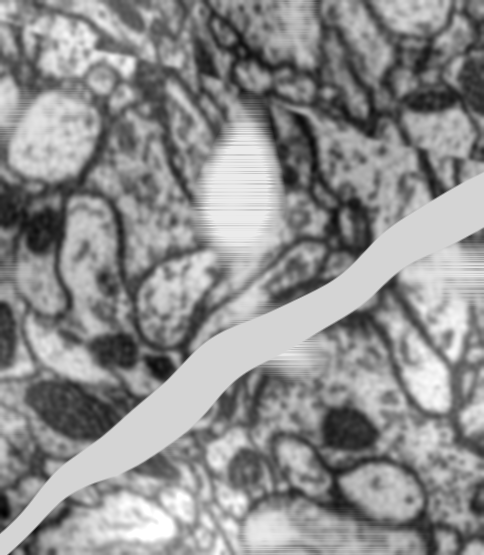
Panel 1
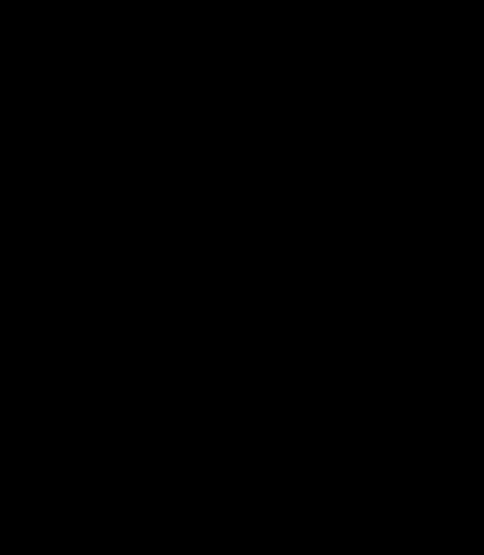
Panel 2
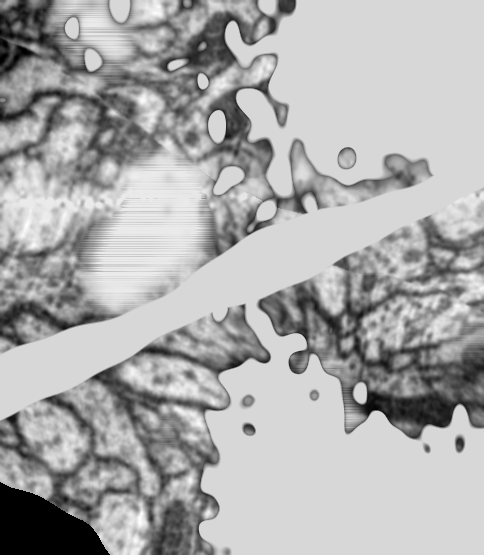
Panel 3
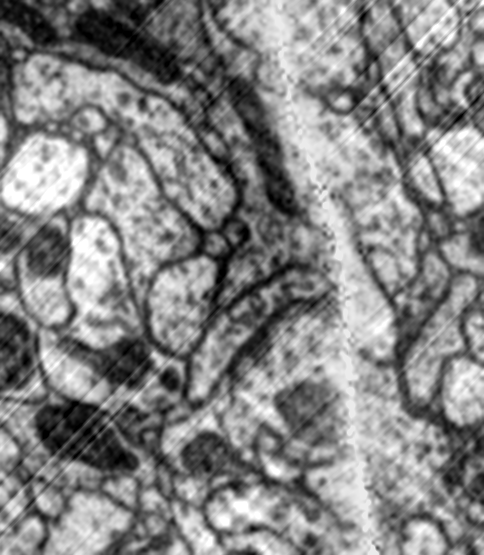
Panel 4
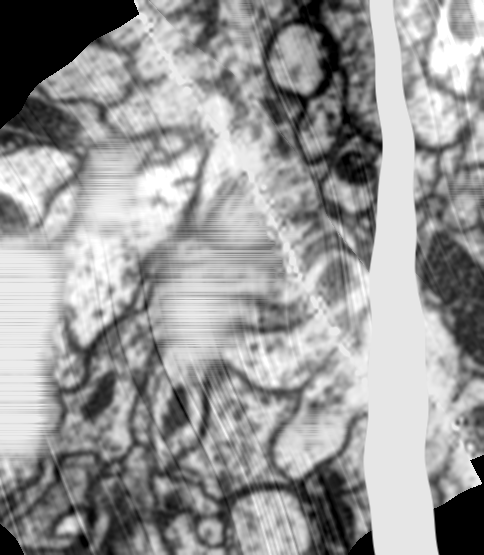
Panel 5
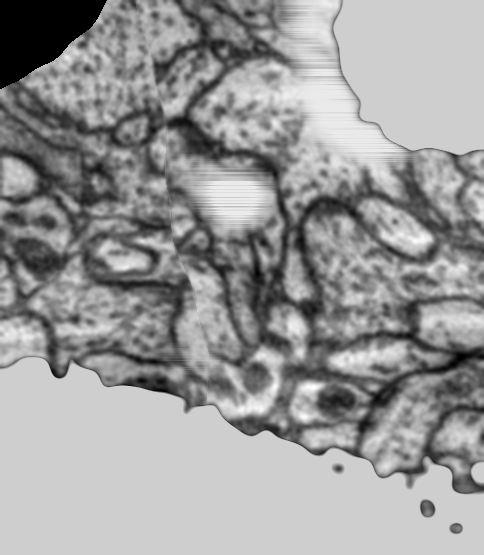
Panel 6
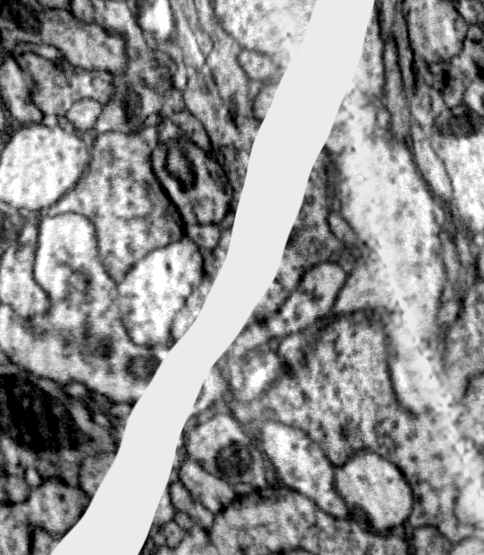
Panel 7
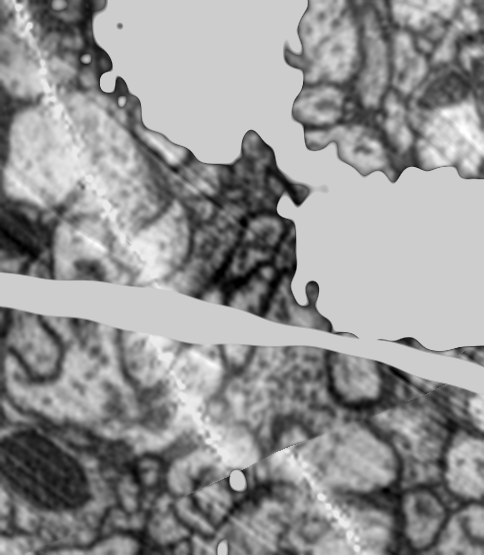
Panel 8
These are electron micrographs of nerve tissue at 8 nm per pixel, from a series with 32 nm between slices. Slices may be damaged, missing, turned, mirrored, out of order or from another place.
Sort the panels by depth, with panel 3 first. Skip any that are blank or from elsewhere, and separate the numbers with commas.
3, 4, 1, 5, 7, 6, 8

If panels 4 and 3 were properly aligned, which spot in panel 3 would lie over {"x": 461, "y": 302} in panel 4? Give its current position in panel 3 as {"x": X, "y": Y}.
{"x": 139, "y": 472}

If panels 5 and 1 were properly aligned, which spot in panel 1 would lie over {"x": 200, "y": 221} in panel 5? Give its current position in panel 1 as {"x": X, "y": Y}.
{"x": 391, "y": 326}

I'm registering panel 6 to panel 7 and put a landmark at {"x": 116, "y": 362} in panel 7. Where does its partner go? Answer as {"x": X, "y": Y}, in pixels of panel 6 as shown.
{"x": 238, "y": 386}

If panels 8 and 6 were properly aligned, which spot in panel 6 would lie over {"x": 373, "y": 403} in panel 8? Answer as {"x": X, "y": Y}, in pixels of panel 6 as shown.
{"x": 438, "y": 247}

